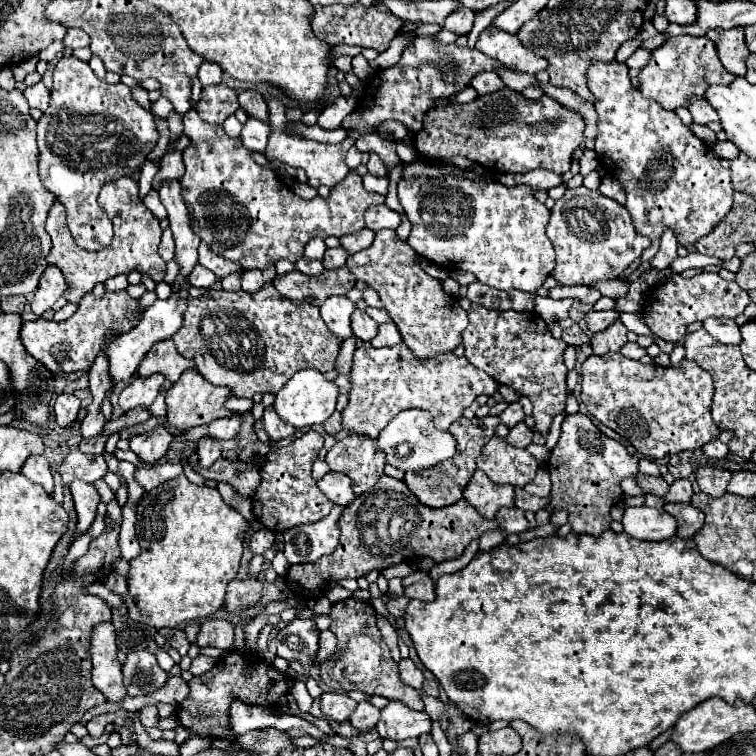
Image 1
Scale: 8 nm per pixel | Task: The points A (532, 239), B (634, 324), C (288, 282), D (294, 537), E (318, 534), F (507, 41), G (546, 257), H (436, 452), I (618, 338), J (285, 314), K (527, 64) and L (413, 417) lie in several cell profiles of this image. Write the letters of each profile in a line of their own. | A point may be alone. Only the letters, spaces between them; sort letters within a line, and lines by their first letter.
A G
B
C
D E
F K
H L
I
J

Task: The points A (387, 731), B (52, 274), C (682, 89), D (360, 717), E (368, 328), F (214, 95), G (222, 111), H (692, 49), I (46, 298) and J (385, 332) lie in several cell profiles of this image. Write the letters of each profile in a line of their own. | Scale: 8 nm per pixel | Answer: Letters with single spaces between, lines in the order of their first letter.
A
B I
C H
D
E
F G
J

